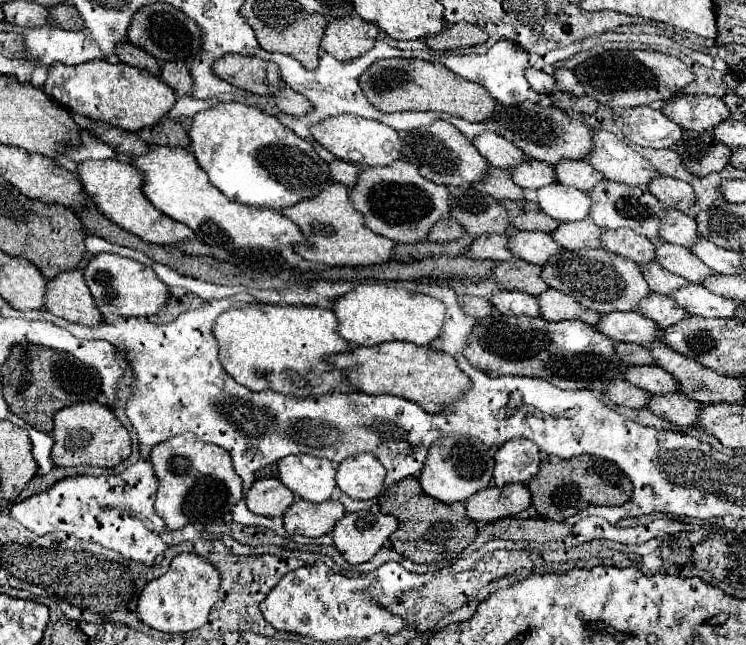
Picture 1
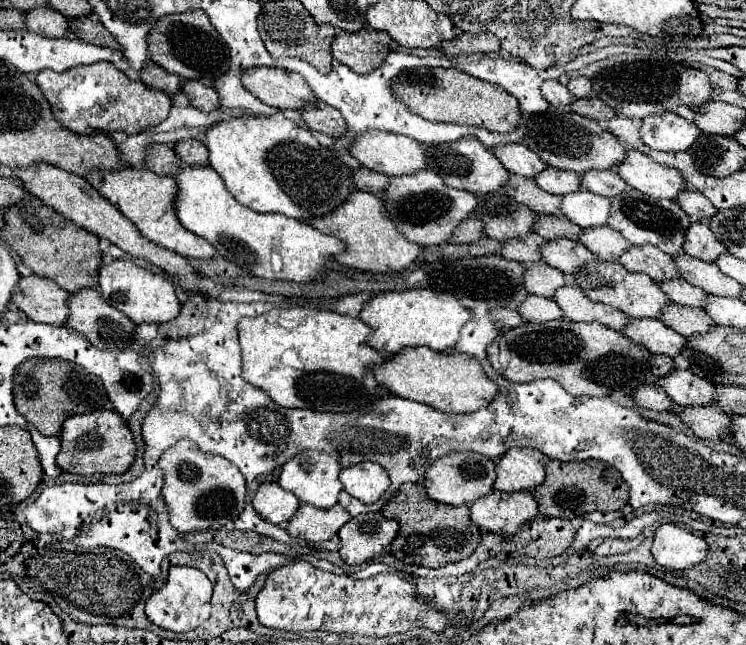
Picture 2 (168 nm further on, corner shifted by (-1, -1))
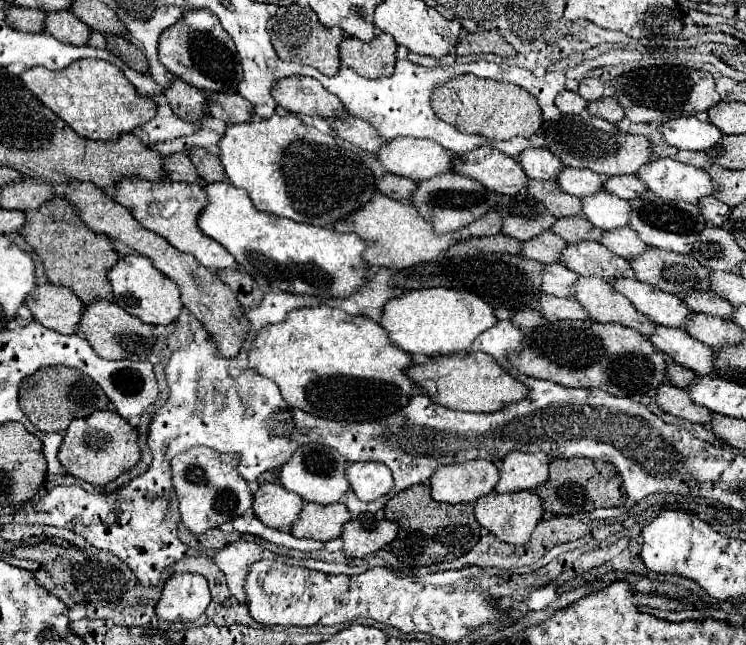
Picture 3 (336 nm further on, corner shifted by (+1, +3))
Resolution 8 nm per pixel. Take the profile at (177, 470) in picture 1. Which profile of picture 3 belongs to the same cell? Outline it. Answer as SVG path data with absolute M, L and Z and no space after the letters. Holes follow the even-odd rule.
M195 446L171 460L171 480L179 500L181 520L193 534L203 534L221 526L223 522L235 520L251 506L253 496L249 492L247 480L237 474L237 464L237 456L221 454L205 446Z

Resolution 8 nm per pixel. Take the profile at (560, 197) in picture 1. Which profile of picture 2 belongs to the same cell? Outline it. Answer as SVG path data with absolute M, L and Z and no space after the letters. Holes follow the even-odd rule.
M587 190L561 196L561 212L581 228L605 226L611 214L611 200Z

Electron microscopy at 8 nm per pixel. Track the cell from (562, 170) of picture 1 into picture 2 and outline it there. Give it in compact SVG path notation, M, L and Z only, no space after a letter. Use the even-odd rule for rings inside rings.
M589 170L587 174L581 176L581 188L589 190L593 194L599 194L599 196L613 198L615 194L623 194L627 184L613 170L603 170L603 172Z

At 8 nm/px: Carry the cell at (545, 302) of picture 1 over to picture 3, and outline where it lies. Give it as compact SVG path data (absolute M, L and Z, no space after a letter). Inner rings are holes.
M577 278L573 284L573 298L585 308L591 320L629 326L643 336L649 336L655 328L655 324L637 312L623 294L615 292L605 278Z

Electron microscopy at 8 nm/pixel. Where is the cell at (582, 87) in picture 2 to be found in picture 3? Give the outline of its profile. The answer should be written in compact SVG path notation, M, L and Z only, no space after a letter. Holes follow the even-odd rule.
M583 78L581 82L579 82L579 96L583 96L587 102L591 102L591 100L599 100L601 96L603 96L603 90L605 90L605 86L603 86L603 82L599 82L597 78Z

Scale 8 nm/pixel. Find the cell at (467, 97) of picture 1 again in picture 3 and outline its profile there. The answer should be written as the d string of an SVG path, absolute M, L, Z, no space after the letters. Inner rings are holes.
M461 74L445 84L437 84L431 94L431 106L437 118L453 124L461 132L481 134L493 140L509 140L513 136L533 136L541 124L541 110L531 94L515 84L485 80L473 74Z

